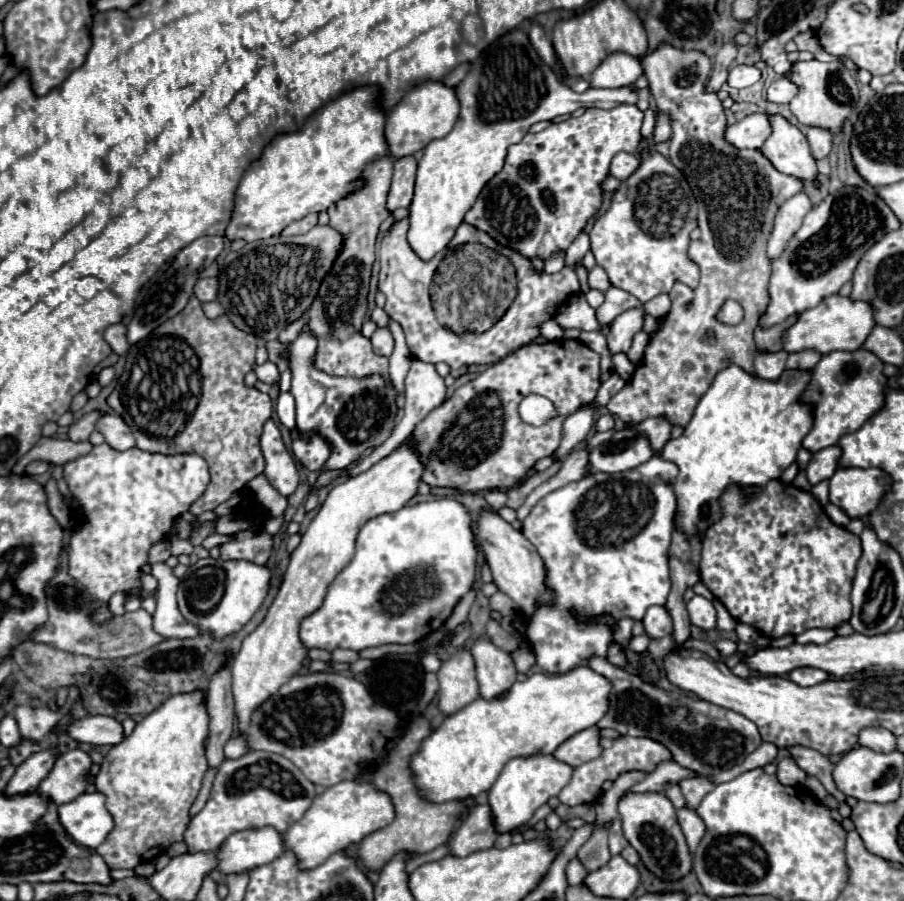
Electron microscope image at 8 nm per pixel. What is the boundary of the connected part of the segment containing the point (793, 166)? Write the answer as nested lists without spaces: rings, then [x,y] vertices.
[[[769,116],[769,118],[773,124],[773,134],[761,146],[765,158],[771,160],[771,164],[779,172],[819,188],[821,186],[821,182],[817,180],[819,170],[809,150],[807,138],[801,134],[797,126],[789,124],[785,118],[781,116]]]

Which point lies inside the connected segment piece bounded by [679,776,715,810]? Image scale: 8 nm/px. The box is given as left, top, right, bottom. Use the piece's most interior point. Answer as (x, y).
(693, 790)

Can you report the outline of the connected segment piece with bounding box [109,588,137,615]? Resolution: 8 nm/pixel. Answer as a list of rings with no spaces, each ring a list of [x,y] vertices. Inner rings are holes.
[[[135,588],[128,592],[117,592],[111,597],[111,600],[109,601],[109,607],[112,609],[114,614],[123,615],[125,613],[125,609],[123,609],[125,599],[128,595],[133,593],[137,593]]]

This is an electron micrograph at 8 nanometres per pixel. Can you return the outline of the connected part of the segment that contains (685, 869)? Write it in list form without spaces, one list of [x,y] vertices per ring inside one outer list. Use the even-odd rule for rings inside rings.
[[[627,794],[619,800],[619,814],[623,820],[623,832],[629,844],[639,852],[641,862],[663,882],[677,882],[691,872],[693,858],[687,848],[685,836],[677,826],[675,808],[665,794]]]

